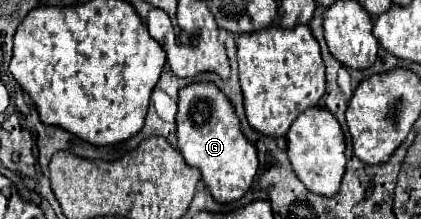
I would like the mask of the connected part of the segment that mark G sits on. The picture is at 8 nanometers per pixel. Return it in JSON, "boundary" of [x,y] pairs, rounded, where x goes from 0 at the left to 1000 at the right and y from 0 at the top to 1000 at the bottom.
{"boundary":[[[458,379],[425,416],[420,635],[439,744],[477,781],[515,927],[563,918],[596,854],[610,790],[610,680],[577,626],[553,479],[506,379]]]}

